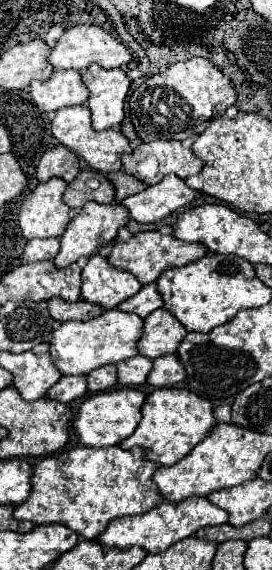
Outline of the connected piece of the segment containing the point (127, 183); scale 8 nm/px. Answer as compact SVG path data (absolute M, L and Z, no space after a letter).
M120 170L120 172L114 172L114 174L108 174L106 178L112 182L112 186L114 186L114 190L116 190L116 194L114 194L114 200L116 200L116 202L122 202L122 200L128 198L130 194L138 194L138 192L142 192L142 190L146 188L144 182L132 178L132 176L128 176L128 174L124 174L122 170Z

